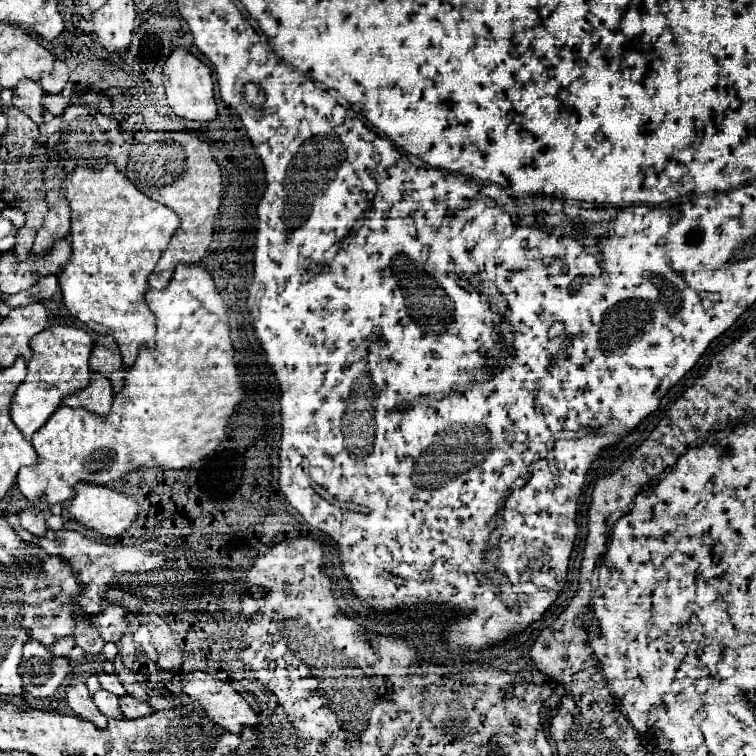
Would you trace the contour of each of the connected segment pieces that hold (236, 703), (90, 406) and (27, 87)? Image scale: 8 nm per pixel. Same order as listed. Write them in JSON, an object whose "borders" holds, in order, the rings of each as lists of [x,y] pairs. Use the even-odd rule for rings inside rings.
{"borders":[[[[191,672],[181,678],[183,692],[189,696],[217,726],[231,734],[241,734],[243,726],[255,726],[257,714],[227,682],[203,678],[201,672]]],[[[93,374],[89,388],[81,390],[77,394],[81,398],[79,406],[105,416],[111,410],[111,402],[113,402],[113,390],[109,380],[103,374]]],[[[21,80],[15,88],[13,88],[13,106],[19,108],[25,116],[29,116],[35,124],[43,122],[43,100],[45,92],[41,90],[41,86],[37,86],[37,82],[33,80]]]]}

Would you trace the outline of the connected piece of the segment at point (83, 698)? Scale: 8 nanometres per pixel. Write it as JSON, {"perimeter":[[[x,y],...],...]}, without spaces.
{"perimeter":[[[83,682],[67,686],[65,700],[67,700],[67,708],[73,710],[75,716],[89,720],[95,728],[107,728],[107,716],[103,716],[99,712],[99,708],[93,704],[93,700],[87,692],[87,686]]]}

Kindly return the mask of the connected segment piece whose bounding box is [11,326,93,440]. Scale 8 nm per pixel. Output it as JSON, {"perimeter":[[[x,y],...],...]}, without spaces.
{"perimeter":[[[49,326],[43,332],[35,334],[29,346],[33,356],[27,364],[27,378],[19,384],[11,400],[11,420],[27,440],[31,440],[33,432],[49,420],[49,416],[61,406],[61,400],[67,394],[73,394],[89,384],[89,356],[93,350],[93,340],[89,332],[79,328]]]}

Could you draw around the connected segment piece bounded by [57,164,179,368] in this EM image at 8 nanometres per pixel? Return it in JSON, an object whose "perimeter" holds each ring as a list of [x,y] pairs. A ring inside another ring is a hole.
{"perimeter":[[[105,164],[101,170],[91,168],[75,168],[63,180],[65,198],[71,208],[71,258],[59,272],[59,286],[63,294],[63,302],[73,318],[81,320],[87,328],[97,334],[109,334],[115,338],[125,368],[129,368],[141,344],[153,346],[155,334],[155,318],[153,312],[145,306],[145,290],[147,276],[153,272],[157,260],[167,248],[171,236],[177,230],[179,218],[167,206],[151,200],[143,192],[139,192],[125,174],[121,174],[113,164]]]}

